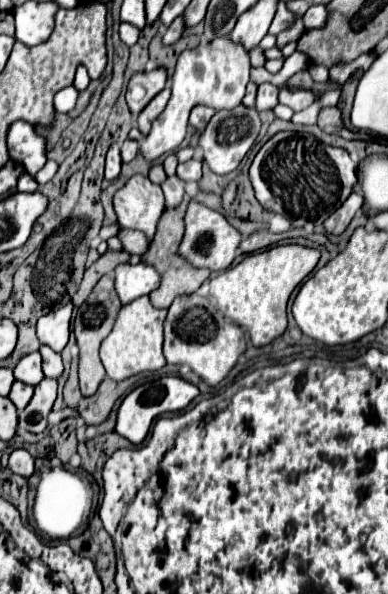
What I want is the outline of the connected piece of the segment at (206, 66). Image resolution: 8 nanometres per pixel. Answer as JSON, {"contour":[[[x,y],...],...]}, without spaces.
{"contour":[[[230,37],[200,43],[196,49],[182,51],[172,77],[172,97],[166,109],[152,121],[150,133],[144,137],[140,145],[140,155],[146,161],[158,161],[162,155],[176,151],[182,139],[186,137],[190,107],[204,103],[214,109],[234,109],[242,103],[242,95],[246,93],[248,81],[250,81],[248,51],[242,51],[242,47],[234,47],[234,43],[230,43]]]}

